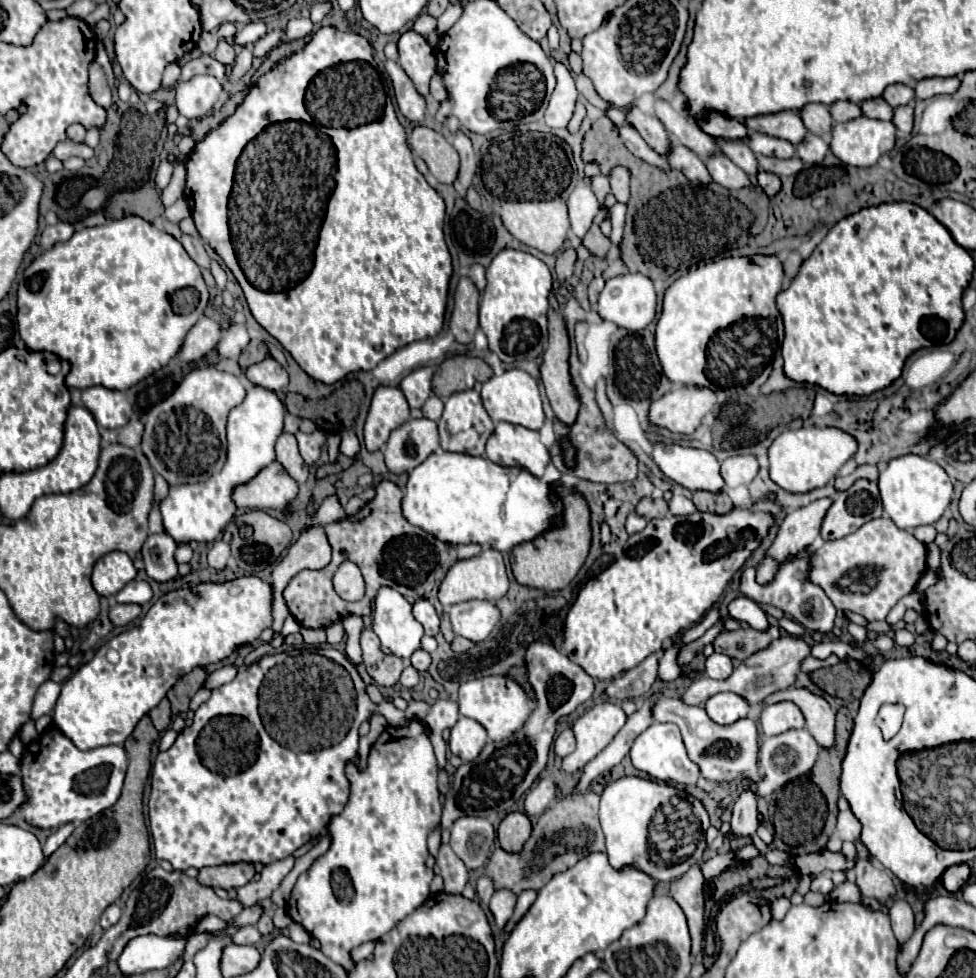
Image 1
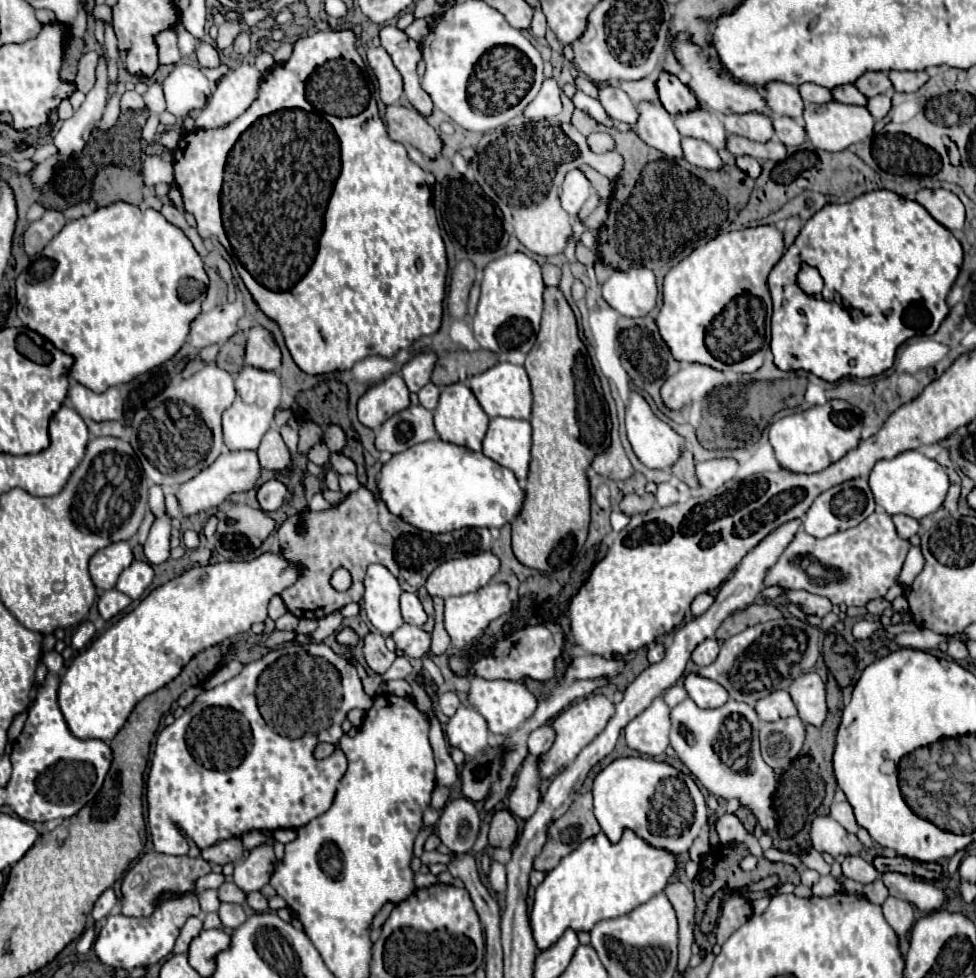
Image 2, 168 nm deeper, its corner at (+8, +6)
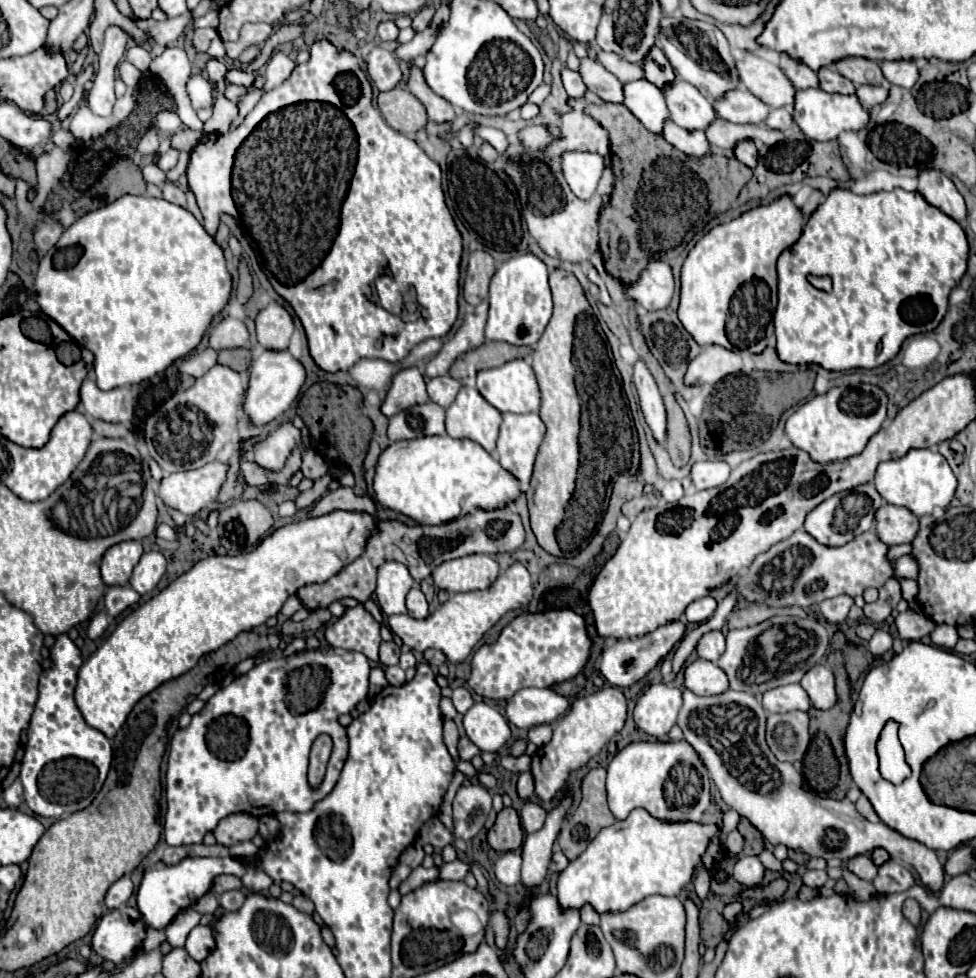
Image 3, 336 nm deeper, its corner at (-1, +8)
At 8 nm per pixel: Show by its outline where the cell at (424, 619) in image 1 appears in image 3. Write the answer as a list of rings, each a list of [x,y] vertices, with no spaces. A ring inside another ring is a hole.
[[[414,586],[408,592],[408,596],[406,596],[406,608],[408,608],[408,614],[412,618],[418,618],[418,620],[428,618],[428,614],[430,614],[428,612],[428,602],[426,602],[426,598],[424,598],[424,594],[422,594],[422,590],[418,586]]]

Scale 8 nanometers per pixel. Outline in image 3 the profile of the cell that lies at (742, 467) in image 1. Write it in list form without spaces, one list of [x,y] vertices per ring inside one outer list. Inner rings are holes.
[[[706,460],[706,462],[696,462],[690,470],[690,476],[698,490],[706,490],[722,486],[728,480],[730,470],[732,468],[724,460]]]

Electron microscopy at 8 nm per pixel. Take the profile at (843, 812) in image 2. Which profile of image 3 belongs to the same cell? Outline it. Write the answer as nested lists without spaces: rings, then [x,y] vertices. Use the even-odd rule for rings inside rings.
[[[860,796],[860,798],[858,798],[858,802],[856,802],[856,810],[860,810],[860,816],[866,818],[868,822],[874,822],[874,824],[876,824],[876,822],[880,820],[880,818],[876,816],[876,812],[874,812],[874,808],[872,808],[872,804],[868,802],[866,796]]]

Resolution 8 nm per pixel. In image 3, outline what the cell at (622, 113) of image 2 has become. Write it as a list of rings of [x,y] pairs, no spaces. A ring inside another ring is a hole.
[[[584,58],[580,62],[580,76],[584,78],[588,90],[600,96],[604,102],[624,104],[624,90],[622,90],[624,84],[596,60]]]

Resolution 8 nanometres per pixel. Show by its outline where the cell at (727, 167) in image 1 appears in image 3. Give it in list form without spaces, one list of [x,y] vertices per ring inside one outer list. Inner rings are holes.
[[[666,122],[666,126],[664,126],[664,138],[672,146],[676,146],[680,152],[684,152],[688,156],[704,158],[704,156],[710,156],[712,154],[710,142],[708,142],[706,134],[700,132],[700,130],[688,132],[688,130],[676,126],[674,122]]]

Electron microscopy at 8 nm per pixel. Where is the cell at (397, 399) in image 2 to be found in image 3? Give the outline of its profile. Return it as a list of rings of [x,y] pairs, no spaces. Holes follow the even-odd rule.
[[[406,368],[394,376],[380,412],[386,418],[390,418],[390,416],[398,414],[400,410],[406,410],[410,406],[424,404],[424,402],[428,402],[428,394],[426,394],[426,384],[424,384],[420,370]]]

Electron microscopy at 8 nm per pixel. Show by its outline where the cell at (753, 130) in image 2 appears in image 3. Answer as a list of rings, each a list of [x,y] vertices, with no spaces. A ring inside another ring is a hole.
[[[740,86],[738,90],[728,92],[722,100],[714,102],[716,114],[734,124],[758,124],[762,126],[768,118],[770,106],[760,102],[750,90]]]

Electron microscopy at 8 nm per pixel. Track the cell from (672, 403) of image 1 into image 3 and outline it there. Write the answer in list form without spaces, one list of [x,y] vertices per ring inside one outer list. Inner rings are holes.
[[[704,346],[702,352],[688,364],[684,374],[686,386],[714,386],[720,378],[728,374],[738,374],[742,370],[742,358],[738,350],[726,350],[722,346]]]

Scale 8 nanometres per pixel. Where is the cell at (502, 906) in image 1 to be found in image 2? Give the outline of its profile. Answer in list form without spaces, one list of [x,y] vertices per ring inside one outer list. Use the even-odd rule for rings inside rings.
[[[491,862],[491,870],[489,870],[489,886],[491,890],[495,890],[497,894],[505,894],[505,866],[499,862]]]

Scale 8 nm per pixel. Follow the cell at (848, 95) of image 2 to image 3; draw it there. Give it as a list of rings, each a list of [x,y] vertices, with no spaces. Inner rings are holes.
[[[822,68],[818,72],[818,78],[820,78],[820,88],[824,92],[856,94],[856,86],[852,82],[848,82],[848,78],[844,78],[842,74],[836,74],[836,70],[832,70],[832,68]]]

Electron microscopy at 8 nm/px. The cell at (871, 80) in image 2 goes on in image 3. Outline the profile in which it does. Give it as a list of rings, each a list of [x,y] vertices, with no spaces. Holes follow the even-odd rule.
[[[844,58],[840,62],[834,62],[832,68],[838,70],[848,80],[852,80],[856,86],[862,86],[862,84],[880,86],[880,84],[884,84],[884,74],[880,70],[880,64],[874,60]]]

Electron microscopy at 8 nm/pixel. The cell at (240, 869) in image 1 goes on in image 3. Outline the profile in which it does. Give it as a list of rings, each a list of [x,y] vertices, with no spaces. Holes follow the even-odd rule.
[[[230,814],[216,826],[214,836],[218,844],[230,848],[238,842],[252,840],[256,832],[258,832],[258,818],[250,814]]]

